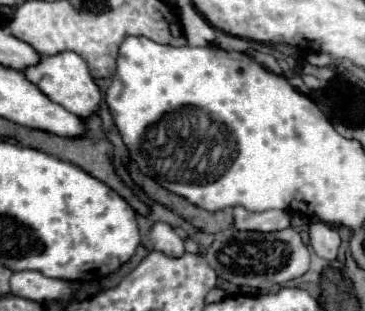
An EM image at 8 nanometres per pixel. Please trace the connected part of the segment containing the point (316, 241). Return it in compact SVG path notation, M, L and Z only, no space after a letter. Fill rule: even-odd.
M313 220L309 224L309 238L311 238L311 246L313 246L317 256L321 256L325 260L335 260L337 258L341 238L339 238L339 234L333 226L329 226L325 222L319 222L319 220Z

